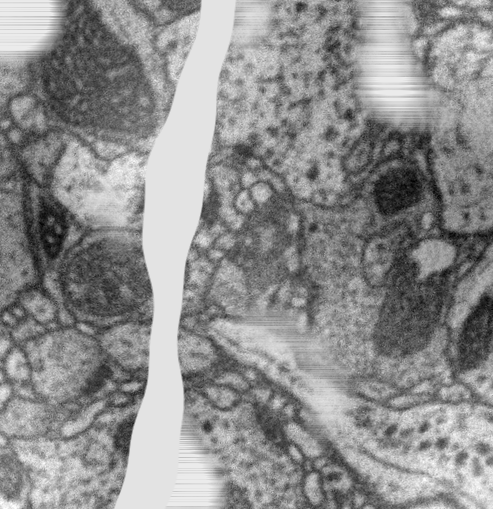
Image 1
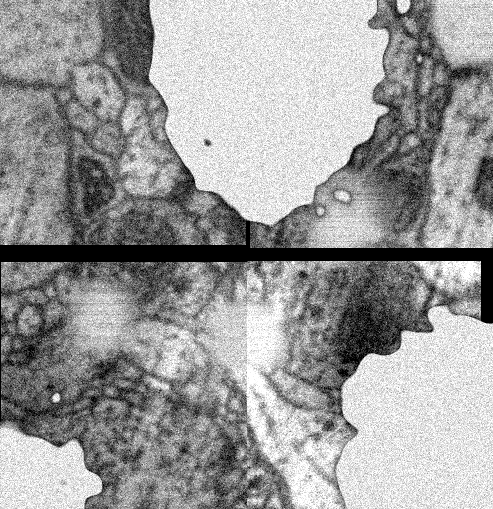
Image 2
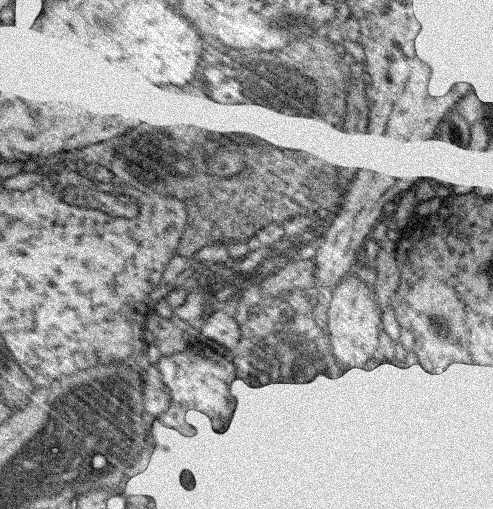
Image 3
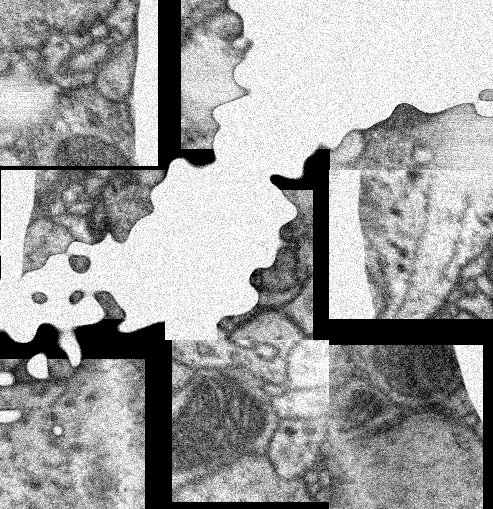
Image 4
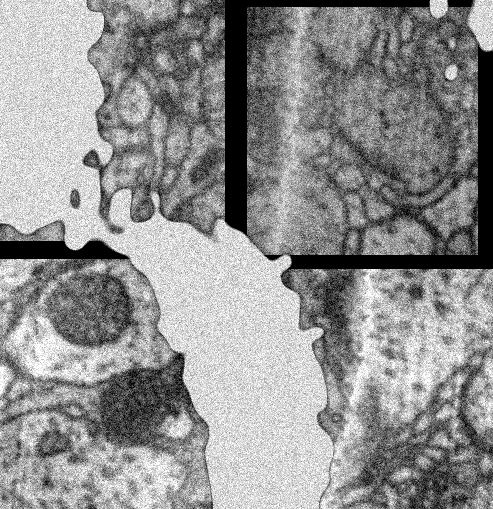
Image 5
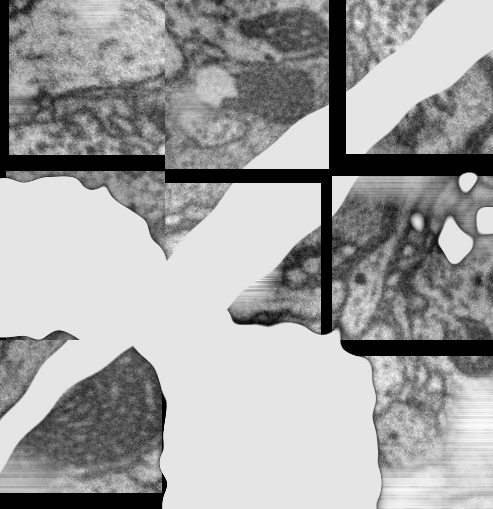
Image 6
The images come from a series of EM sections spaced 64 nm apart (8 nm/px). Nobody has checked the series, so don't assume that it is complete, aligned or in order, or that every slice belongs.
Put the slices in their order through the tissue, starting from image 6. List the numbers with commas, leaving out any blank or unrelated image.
6, 1, 3, 2, 4, 5

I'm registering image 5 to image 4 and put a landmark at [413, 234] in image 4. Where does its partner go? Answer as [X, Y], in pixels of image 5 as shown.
[401, 352]

